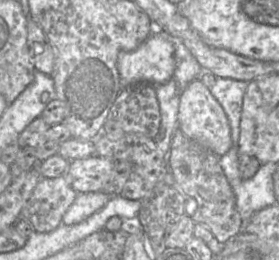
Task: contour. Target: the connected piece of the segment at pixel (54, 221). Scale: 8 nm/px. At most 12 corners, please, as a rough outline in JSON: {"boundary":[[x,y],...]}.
{"boundary":[[66,175],[42,178],[18,219],[55,230],[78,193]]}

